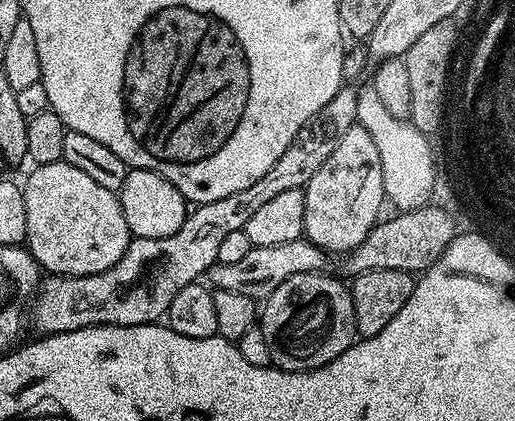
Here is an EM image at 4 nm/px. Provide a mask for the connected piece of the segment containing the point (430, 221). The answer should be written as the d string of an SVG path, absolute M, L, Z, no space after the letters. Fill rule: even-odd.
M423 206L399 211L391 220L379 219L368 238L350 252L345 253L342 268L350 278L368 270L404 270L421 274L431 268L454 241L456 229L454 220L442 208Z

